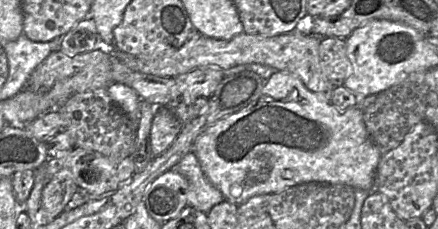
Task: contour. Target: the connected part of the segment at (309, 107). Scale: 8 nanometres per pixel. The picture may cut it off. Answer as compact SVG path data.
M277 71L267 80L257 103L209 126L196 139L193 152L208 180L227 201L238 206L253 196L279 193L310 182L345 184L371 192L376 187L376 171L382 157L369 137L359 107L339 110L311 92L298 76L286 71Z

